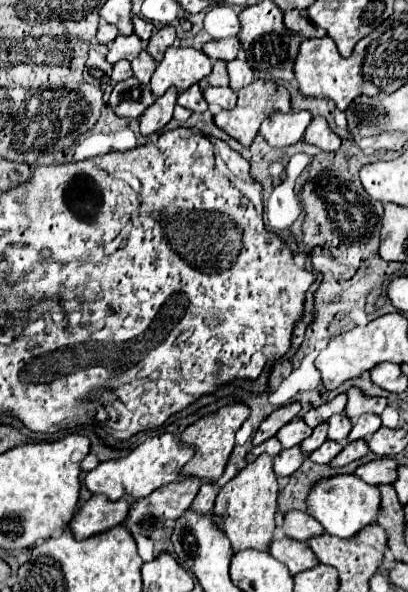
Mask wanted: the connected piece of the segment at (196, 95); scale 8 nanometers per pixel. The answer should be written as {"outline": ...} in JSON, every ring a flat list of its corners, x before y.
{"outline":[[192,85,190,89,186,89,180,97,178,97,178,105,190,109,190,111,196,111,196,113,204,113,208,109,204,97,202,97,202,91,198,85]]}

